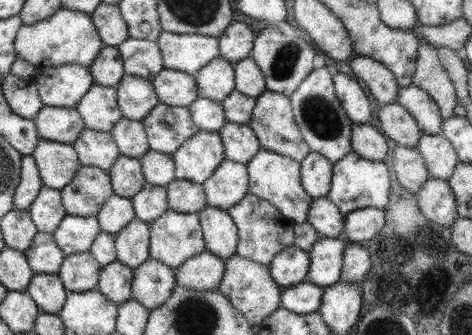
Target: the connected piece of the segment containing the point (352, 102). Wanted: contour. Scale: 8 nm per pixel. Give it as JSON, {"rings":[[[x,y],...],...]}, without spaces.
{"rings":[[[338,73],[334,76],[335,91],[340,102],[347,110],[348,116],[356,123],[367,124],[372,120],[372,102],[354,76],[350,78],[348,74]]]}

